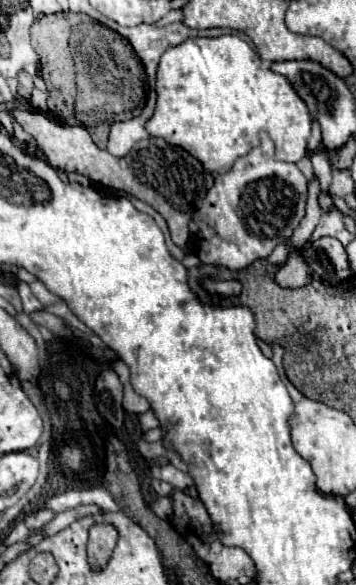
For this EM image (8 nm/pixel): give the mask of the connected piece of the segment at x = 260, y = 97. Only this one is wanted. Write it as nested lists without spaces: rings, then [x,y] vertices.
[[[223,35],[223,37],[215,37],[215,39],[207,39],[207,37],[187,39],[185,43],[181,43],[181,45],[177,45],[177,47],[173,47],[173,49],[169,49],[169,51],[163,53],[161,63],[159,63],[159,71],[157,71],[157,109],[155,109],[155,115],[147,121],[145,127],[147,127],[147,131],[153,137],[161,137],[161,139],[165,139],[171,145],[177,145],[177,147],[183,147],[185,151],[189,151],[195,159],[201,161],[201,165],[209,173],[217,175],[217,173],[229,171],[229,167],[235,163],[237,157],[247,155],[253,147],[257,147],[259,133],[267,133],[271,137],[271,141],[275,143],[275,159],[297,163],[299,159],[303,159],[303,155],[307,155],[307,139],[311,135],[311,117],[309,117],[309,111],[307,111],[305,103],[299,99],[299,95],[295,93],[295,89],[289,85],[289,81],[283,75],[273,73],[271,69],[263,69],[259,55],[253,51],[253,47],[247,41],[243,41],[237,35]]]

